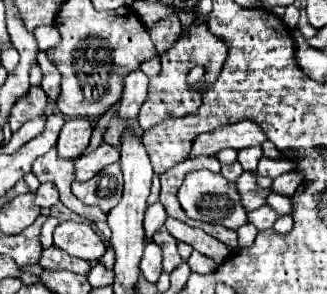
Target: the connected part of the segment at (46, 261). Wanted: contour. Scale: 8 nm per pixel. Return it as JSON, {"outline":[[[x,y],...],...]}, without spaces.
{"outline":[[[51,246],[47,250],[43,250],[41,254],[41,262],[39,262],[45,270],[69,270],[75,274],[87,274],[91,270],[91,264],[79,258],[69,256],[65,250],[59,250],[57,246]]]}

